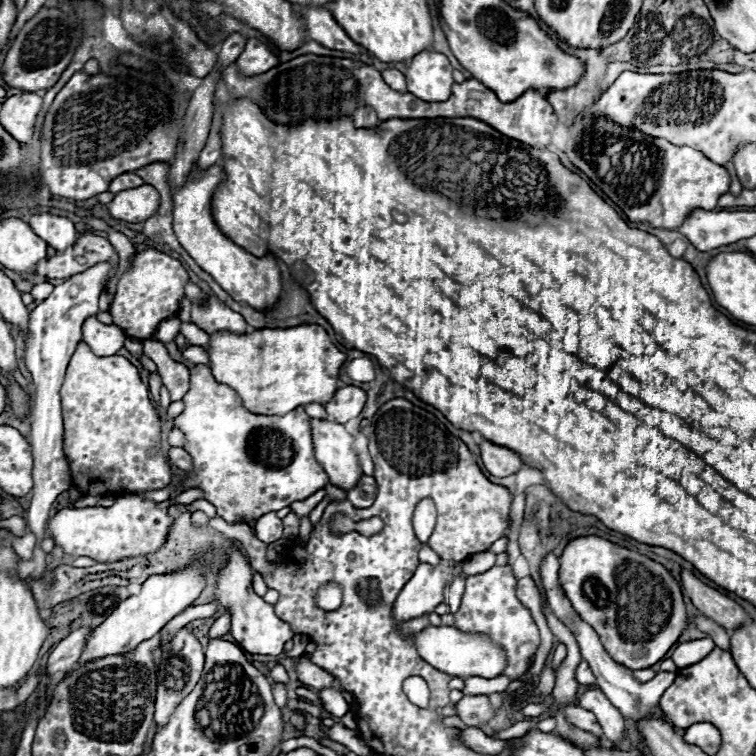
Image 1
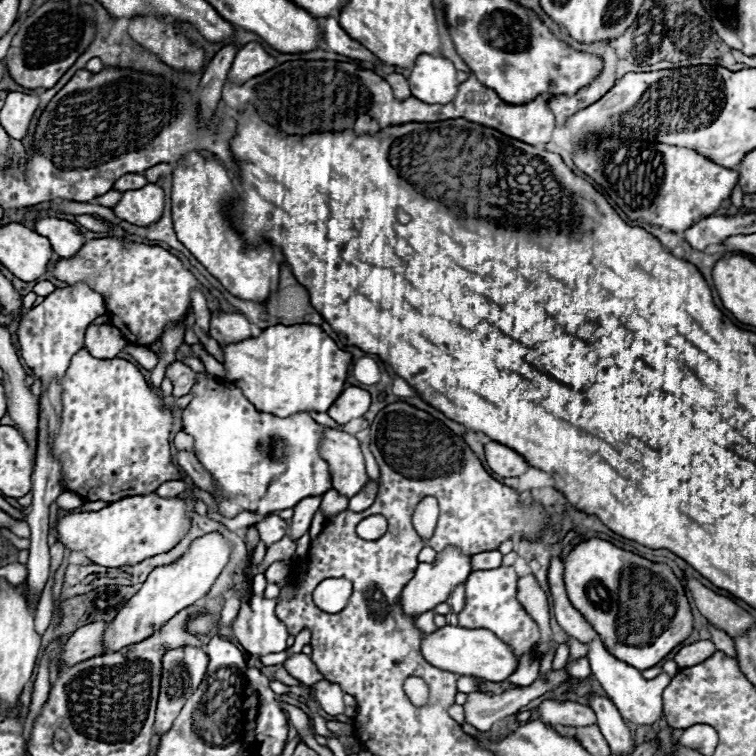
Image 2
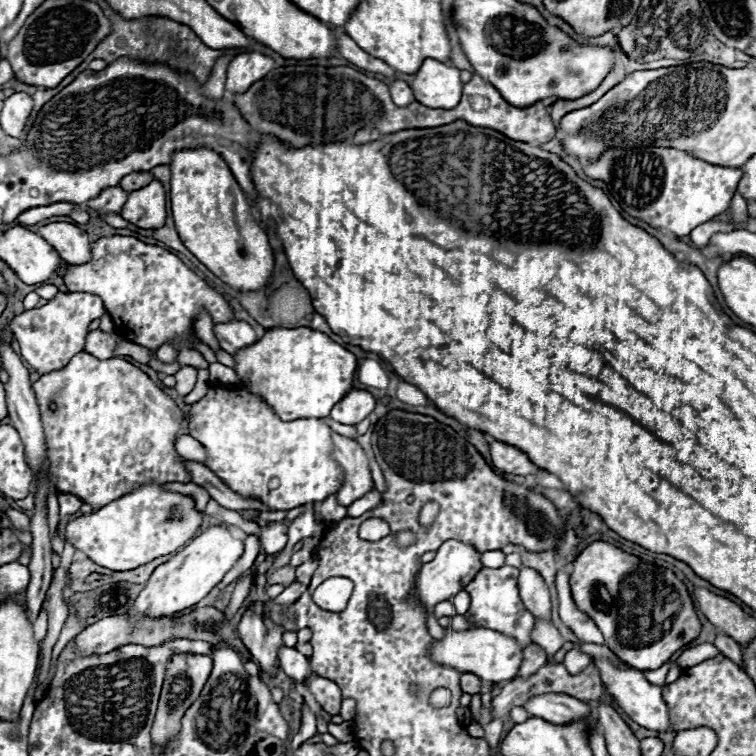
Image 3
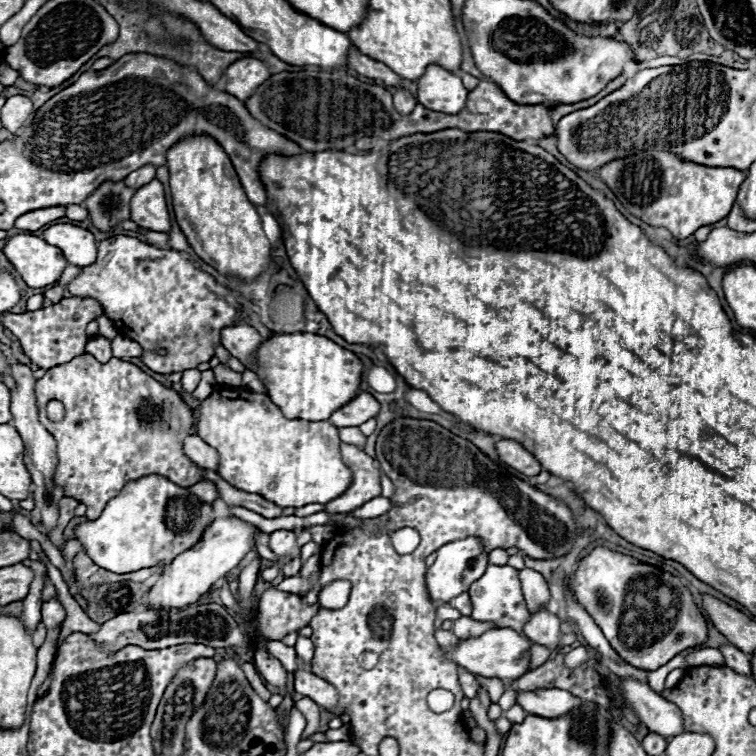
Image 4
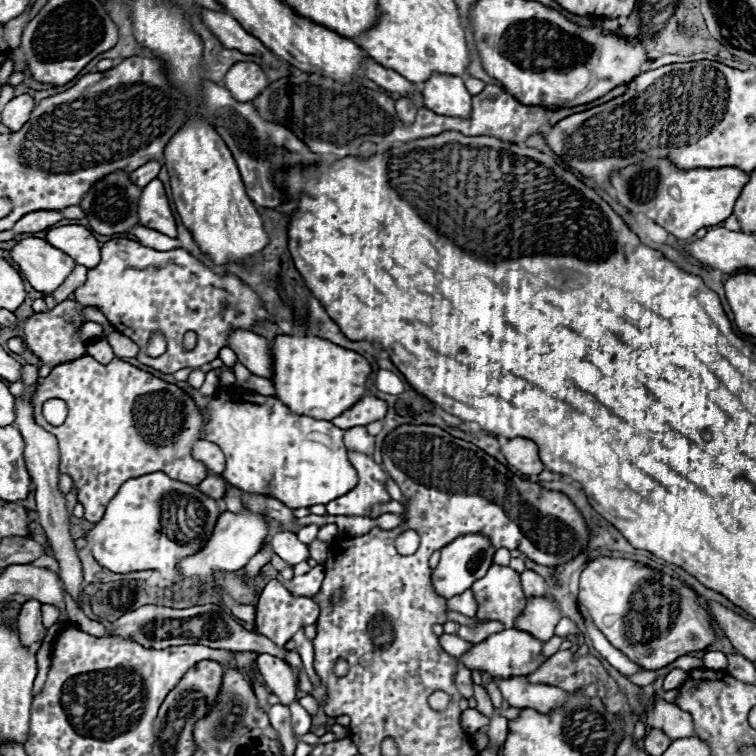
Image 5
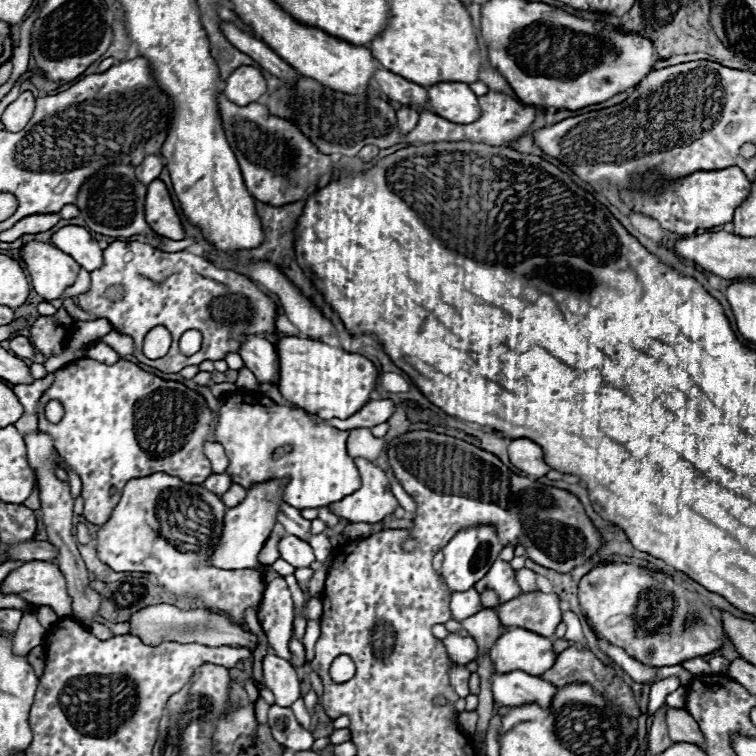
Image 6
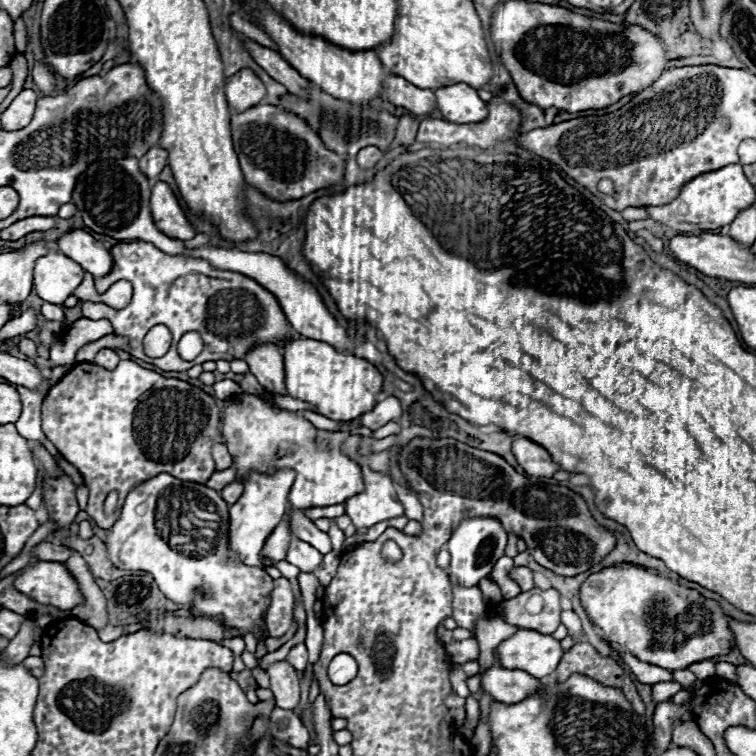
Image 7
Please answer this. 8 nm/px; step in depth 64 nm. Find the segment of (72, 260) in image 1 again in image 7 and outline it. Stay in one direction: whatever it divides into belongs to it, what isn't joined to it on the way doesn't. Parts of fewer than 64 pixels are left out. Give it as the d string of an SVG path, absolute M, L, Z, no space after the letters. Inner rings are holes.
M122 242L110 252L114 258L114 268L110 274L96 280L96 290L98 294L104 294L118 280L128 280L134 286L132 302L124 310L112 310L104 302L82 302L82 312L84 318L90 320L110 320L114 334L128 340L126 352L144 362L168 372L186 372L194 364L202 364L206 360L244 360L256 344L278 344L292 340L290 324L276 296L248 276L218 272L204 260L166 256L146 242ZM156 324L164 324L172 332L172 346L162 358L150 358L142 348L146 332ZM186 332L198 332L204 340L204 350L190 362L182 360L176 352L176 344Z

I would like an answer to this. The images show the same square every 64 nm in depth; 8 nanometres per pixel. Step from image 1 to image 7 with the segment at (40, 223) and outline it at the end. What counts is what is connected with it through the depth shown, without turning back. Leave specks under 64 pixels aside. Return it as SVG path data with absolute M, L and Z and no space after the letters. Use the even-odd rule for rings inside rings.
M70 230L64 236L60 236L58 250L72 258L76 264L80 264L94 278L106 276L114 266L110 248L104 248L102 242L94 240L84 230Z

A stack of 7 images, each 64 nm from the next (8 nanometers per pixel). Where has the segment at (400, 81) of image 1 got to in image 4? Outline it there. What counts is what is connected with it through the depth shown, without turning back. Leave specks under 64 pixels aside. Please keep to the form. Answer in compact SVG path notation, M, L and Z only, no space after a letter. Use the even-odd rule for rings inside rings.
M406 88L396 90L396 94L394 94L394 108L396 108L400 114L408 116L408 114L414 110L414 106L416 106L416 98L412 98L412 94L410 94Z

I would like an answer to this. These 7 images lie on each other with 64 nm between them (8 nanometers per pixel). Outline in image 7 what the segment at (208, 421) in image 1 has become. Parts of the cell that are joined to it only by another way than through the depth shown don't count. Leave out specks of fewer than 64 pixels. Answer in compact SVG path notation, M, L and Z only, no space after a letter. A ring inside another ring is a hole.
M240 394L224 410L222 420L222 438L230 448L230 454L236 460L238 482L244 482L244 474L250 470L272 472L274 468L292 468L296 470L296 482L290 490L290 504L294 508L322 508L332 504L342 504L348 498L364 492L362 470L354 464L342 450L340 442L348 432L328 432L316 430L300 412L278 412L268 406L260 396Z

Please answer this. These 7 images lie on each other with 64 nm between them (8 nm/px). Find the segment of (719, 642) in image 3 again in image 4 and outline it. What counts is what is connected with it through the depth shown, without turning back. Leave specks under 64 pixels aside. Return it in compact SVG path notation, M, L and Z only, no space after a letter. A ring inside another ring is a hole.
M726 644L720 648L720 652L726 658L726 666L732 668L734 672L742 674L742 676L752 676L752 668L750 668L750 658L744 652L738 652L738 648L734 648L732 644Z

